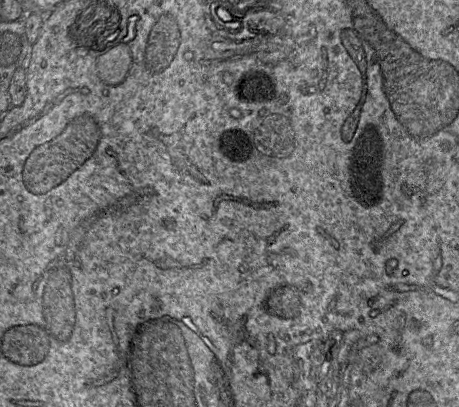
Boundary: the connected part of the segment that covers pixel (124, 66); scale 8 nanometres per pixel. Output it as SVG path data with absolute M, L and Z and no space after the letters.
M117 43L97 59L97 75L107 85L122 83L132 65L131 49L126 43Z

